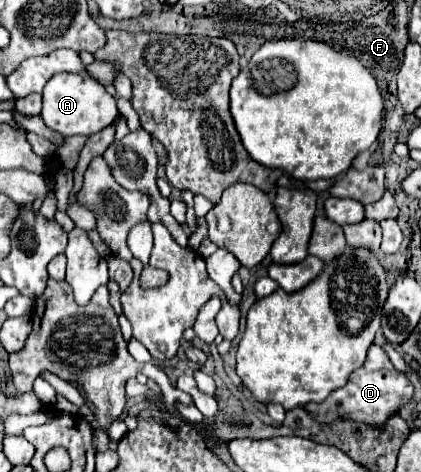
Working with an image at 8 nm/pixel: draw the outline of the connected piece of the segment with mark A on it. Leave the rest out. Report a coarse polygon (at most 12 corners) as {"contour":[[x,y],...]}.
{"contour":[[80,73],[54,75],[42,121],[94,135],[118,115],[116,99]]}

